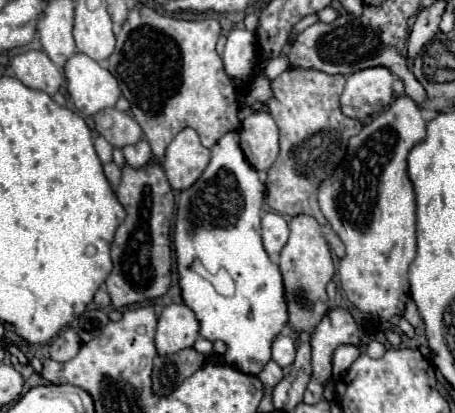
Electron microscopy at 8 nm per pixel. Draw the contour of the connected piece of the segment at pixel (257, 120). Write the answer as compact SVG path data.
M267 111L251 113L239 127L241 149L255 169L267 171L279 155L279 129Z

